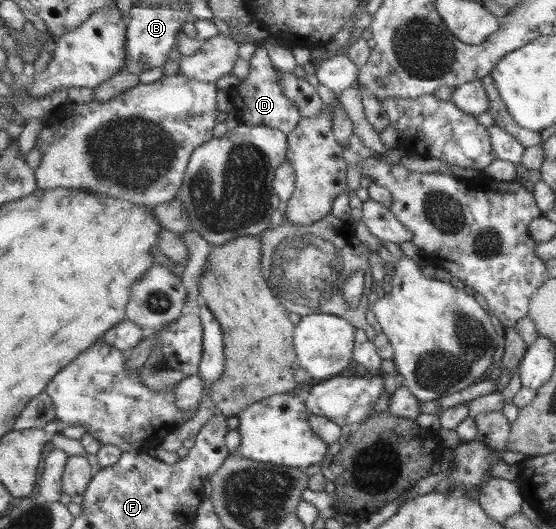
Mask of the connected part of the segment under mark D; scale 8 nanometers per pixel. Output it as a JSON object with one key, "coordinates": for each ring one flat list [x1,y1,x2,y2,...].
{"coordinates":[[258,46,250,62,250,73,231,92,232,96,237,95,242,99,242,122,247,125,278,128,288,134,298,130,304,116,299,105,285,93,285,87,281,83,281,70,273,62,269,49,266,46]]}

